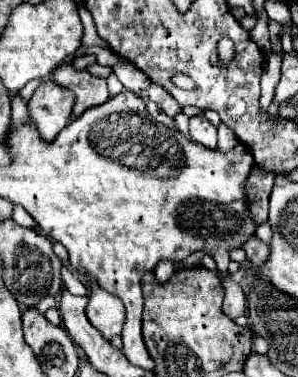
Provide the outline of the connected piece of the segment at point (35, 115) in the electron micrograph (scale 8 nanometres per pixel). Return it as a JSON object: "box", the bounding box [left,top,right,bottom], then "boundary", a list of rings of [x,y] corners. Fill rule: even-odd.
{"box":[27,80,75,142],"boundary":[[[51,80],[39,84],[27,106],[31,120],[45,142],[55,140],[55,136],[71,122],[69,114],[73,108],[73,100],[75,96],[71,90],[59,88]]]}

